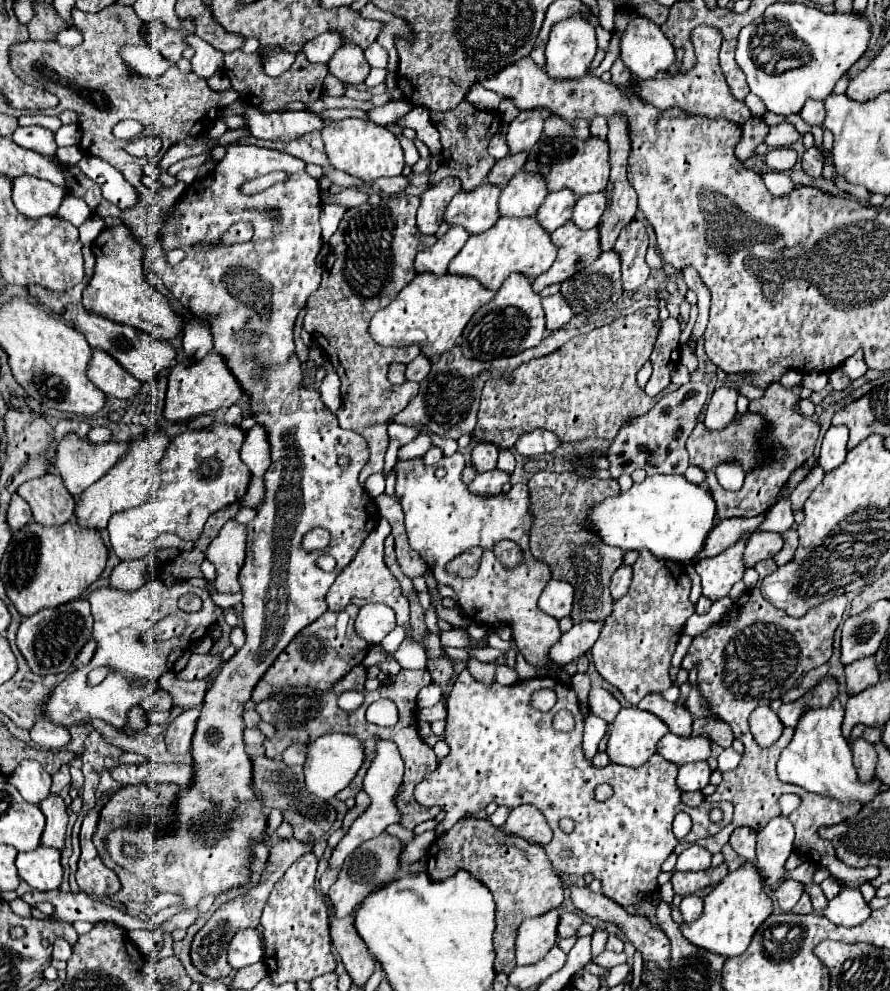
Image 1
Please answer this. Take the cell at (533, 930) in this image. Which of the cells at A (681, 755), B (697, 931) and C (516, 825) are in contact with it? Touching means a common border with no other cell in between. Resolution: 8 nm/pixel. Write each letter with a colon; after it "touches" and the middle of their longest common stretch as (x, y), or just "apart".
A: apart
B: apart
C: apart

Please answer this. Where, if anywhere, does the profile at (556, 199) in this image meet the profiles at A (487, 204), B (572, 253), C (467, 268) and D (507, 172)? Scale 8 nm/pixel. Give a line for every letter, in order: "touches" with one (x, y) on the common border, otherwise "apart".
A: apart
B: touches (560, 227)
C: touches (540, 225)
D: apart

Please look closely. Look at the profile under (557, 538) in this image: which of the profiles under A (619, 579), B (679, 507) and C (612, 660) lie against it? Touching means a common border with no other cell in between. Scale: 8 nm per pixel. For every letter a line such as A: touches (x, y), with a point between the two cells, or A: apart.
A: touches (609, 583)
B: touches (594, 531)
C: touches (611, 611)

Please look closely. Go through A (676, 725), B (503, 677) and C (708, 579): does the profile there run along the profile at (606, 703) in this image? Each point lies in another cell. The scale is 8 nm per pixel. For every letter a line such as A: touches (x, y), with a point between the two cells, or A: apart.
A: apart
B: apart
C: apart

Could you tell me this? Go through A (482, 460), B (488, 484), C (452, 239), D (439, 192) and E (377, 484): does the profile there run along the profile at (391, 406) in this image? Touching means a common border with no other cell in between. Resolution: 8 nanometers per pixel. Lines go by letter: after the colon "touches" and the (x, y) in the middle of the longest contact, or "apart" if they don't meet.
A: apart
B: apart
C: touches (417, 254)
D: touches (416, 221)
E: touches (369, 476)

